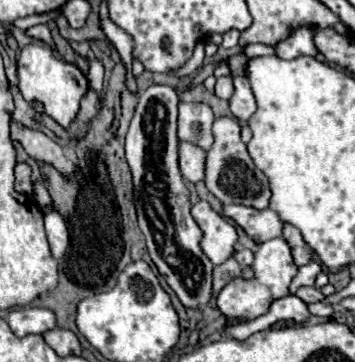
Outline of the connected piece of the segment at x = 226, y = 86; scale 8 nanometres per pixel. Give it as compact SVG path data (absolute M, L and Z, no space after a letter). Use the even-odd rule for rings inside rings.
M220 77L216 81L216 97L220 99L230 99L234 93L234 85L232 85L232 77Z

